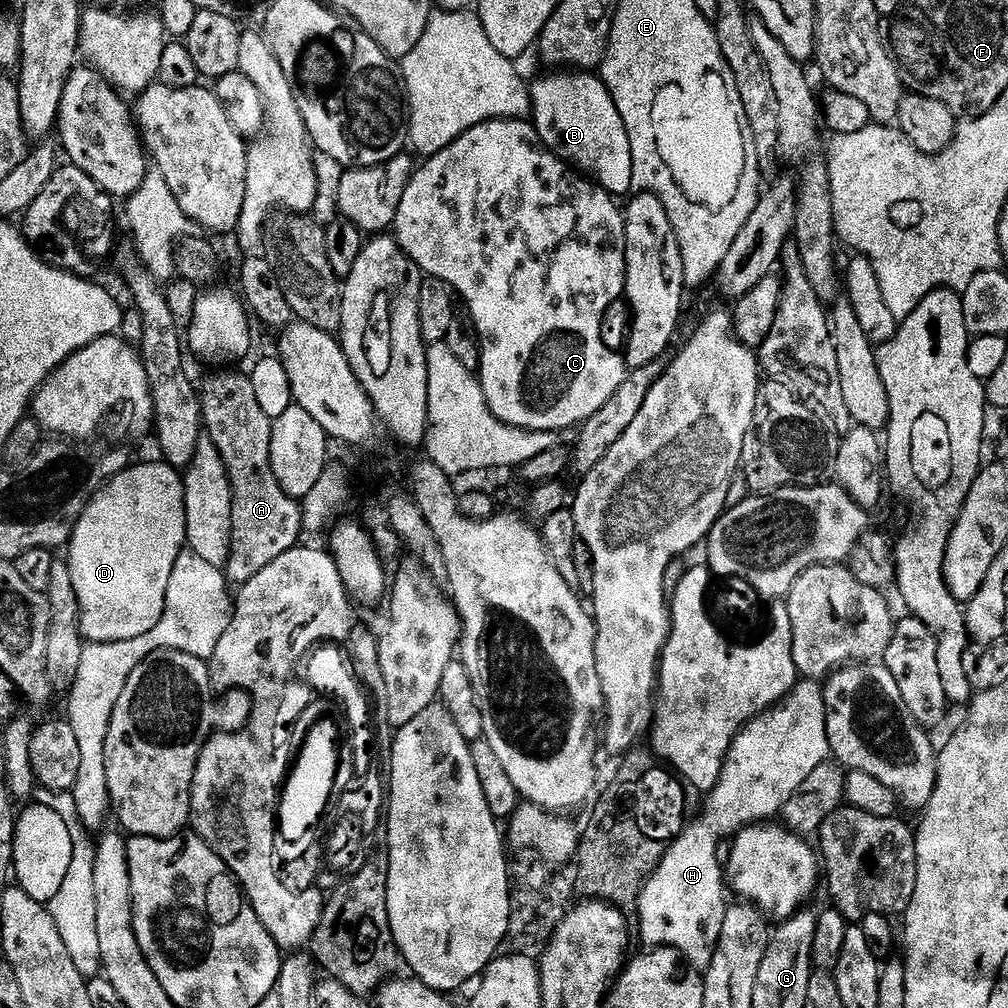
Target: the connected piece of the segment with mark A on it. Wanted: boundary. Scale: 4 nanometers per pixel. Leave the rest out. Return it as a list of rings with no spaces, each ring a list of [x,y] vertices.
[[[220,370],[217,376],[212,376],[205,382],[199,393],[202,424],[207,437],[215,445],[232,483],[232,549],[228,555],[226,575],[233,585],[242,586],[257,576],[274,558],[286,554],[301,543],[300,536],[304,532],[303,510],[301,501],[288,496],[286,490],[278,482],[272,469],[272,426],[274,420],[267,416],[259,406],[254,386],[247,375],[240,370]]]

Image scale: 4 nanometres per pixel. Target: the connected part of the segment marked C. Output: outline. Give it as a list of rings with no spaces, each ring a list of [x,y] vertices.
[[[521,118],[518,120],[487,120],[478,126],[474,126],[470,130],[466,130],[466,134],[462,134],[450,146],[446,146],[441,152],[435,152],[433,156],[427,157],[423,161],[424,165],[417,167],[412,173],[412,181],[406,186],[406,194],[402,194],[402,206],[398,206],[398,214],[396,215],[396,223],[394,225],[394,238],[400,243],[402,249],[411,260],[420,267],[421,273],[427,274],[434,279],[440,279],[448,284],[448,287],[454,290],[457,297],[460,296],[468,303],[468,312],[472,315],[470,319],[471,327],[475,329],[475,334],[479,339],[480,345],[480,364],[478,369],[478,379],[486,402],[490,406],[490,410],[501,420],[503,424],[509,424],[515,428],[521,428],[527,432],[555,432],[563,433],[563,428],[575,429],[577,426],[583,425],[584,421],[591,419],[592,416],[598,414],[604,406],[606,406],[618,389],[622,386],[626,377],[626,360],[623,355],[620,356],[616,352],[611,352],[608,349],[608,344],[604,341],[604,336],[600,333],[600,327],[604,324],[604,315],[608,312],[608,307],[615,302],[616,299],[621,299],[624,296],[624,283],[626,282],[626,234],[624,233],[624,213],[617,197],[611,196],[609,192],[600,187],[599,184],[585,178],[575,168],[567,165],[564,161],[559,160],[556,155],[549,150],[540,140],[540,135],[536,133],[535,124],[527,119]]]

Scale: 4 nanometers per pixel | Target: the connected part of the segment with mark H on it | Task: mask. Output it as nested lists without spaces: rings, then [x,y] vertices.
[[[804,678],[797,683],[796,687],[776,705],[775,708],[770,708],[768,711],[763,712],[761,716],[755,716],[749,724],[744,725],[741,728],[738,735],[732,739],[732,745],[728,751],[727,758],[724,759],[724,765],[722,766],[722,774],[720,775],[719,782],[712,787],[712,791],[707,793],[706,799],[708,800],[704,804],[704,813],[693,822],[692,828],[688,828],[679,833],[669,843],[668,852],[662,858],[662,862],[656,867],[656,873],[654,873],[648,881],[644,883],[644,889],[640,892],[640,901],[636,907],[636,916],[638,921],[640,920],[640,940],[645,945],[643,946],[648,950],[655,950],[658,948],[673,948],[675,952],[679,952],[681,957],[693,969],[706,970],[710,966],[710,962],[714,958],[716,953],[716,947],[718,946],[718,938],[722,934],[722,922],[726,918],[726,910],[730,907],[729,901],[724,901],[724,888],[726,892],[726,872],[722,867],[722,856],[720,860],[720,839],[723,836],[731,837],[733,834],[740,831],[742,828],[751,828],[754,824],[767,821],[769,818],[783,809],[784,804],[790,803],[793,796],[799,791],[803,783],[807,778],[818,768],[830,760],[830,749],[828,746],[828,735],[826,734],[826,722],[828,721],[828,711],[826,710],[826,702],[824,701],[824,690],[821,681],[816,678]]]

